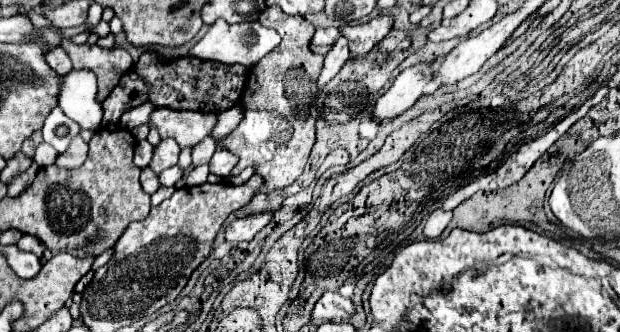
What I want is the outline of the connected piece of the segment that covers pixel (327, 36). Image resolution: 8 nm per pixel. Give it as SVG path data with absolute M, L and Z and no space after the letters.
M319 28L313 34L311 44L315 44L315 46L319 46L319 44L333 44L337 38L339 38L339 30L337 28Z

